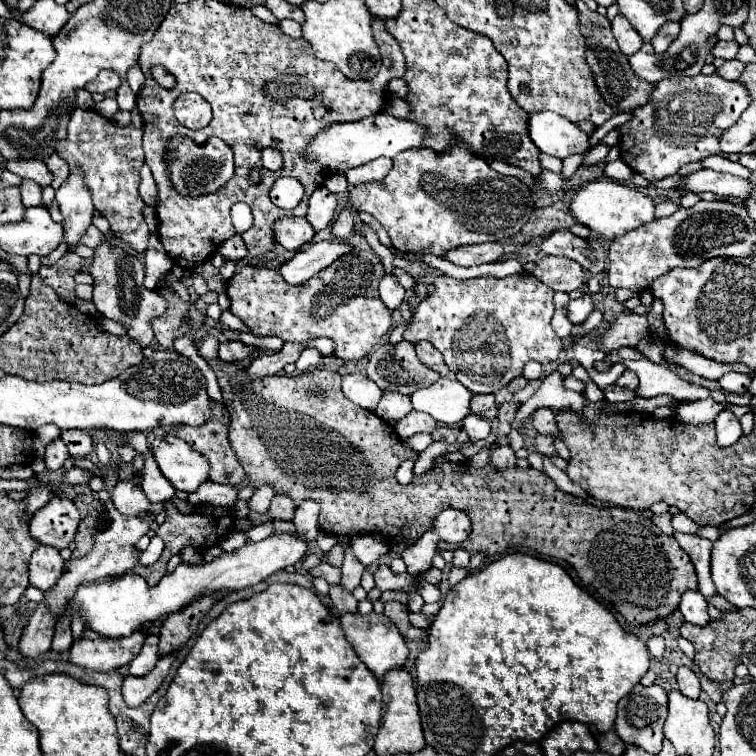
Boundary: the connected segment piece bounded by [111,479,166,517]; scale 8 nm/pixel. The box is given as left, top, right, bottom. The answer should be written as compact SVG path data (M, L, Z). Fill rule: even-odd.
M125 479L115 485L115 489L111 493L111 501L117 507L117 511L125 517L133 517L133 515L139 515L143 512L152 512L157 516L166 502L151 503L145 497L143 489L131 479Z

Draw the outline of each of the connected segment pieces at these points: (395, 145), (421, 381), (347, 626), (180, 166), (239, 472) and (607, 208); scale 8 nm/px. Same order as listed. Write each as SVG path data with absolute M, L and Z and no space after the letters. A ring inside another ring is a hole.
M377 113L359 121L351 123L335 123L329 129L321 131L313 143L305 149L307 159L317 159L323 165L327 165L333 173L345 173L351 167L359 167L371 159L377 157L395 157L401 151L407 149L419 149L423 147L423 139L427 137L427 127L409 121L409 119L399 119L387 113Z
M401 341L397 345L381 345L369 355L367 377L373 379L381 391L411 395L415 389L437 381L439 373L427 369L417 359L411 343Z
M345 613L341 615L341 627L345 631L347 641L353 645L357 657L367 665L367 669L377 677L383 679L383 675L395 667L403 667L409 655L409 649L399 633L399 629L385 617L377 613L359 615L359 613Z
M173 137L167 149L167 159L171 169L171 183L181 195L195 197L217 191L233 177L233 151L219 137L209 137L203 143L195 143L189 137Z
M211 399L211 411L215 413L215 417L211 417L207 425L182 426L177 430L176 435L207 458L211 465L210 481L239 485L245 481L247 475L227 441L229 411L223 403L213 399Z
M599 177L593 183L577 187L569 205L569 213L577 223L589 227L591 231L607 239L621 237L629 233L631 229L637 229L639 225L653 221L655 219L653 211L655 211L655 205L649 195L641 193L639 189L627 187L625 183L611 179L611 177Z

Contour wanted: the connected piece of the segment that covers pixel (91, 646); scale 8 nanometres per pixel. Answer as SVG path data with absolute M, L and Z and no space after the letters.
M85 629L79 641L73 641L69 649L69 661L77 667L91 669L91 671L113 671L125 667L135 653L141 651L145 641L145 629L135 631L131 637L125 639L111 639Z

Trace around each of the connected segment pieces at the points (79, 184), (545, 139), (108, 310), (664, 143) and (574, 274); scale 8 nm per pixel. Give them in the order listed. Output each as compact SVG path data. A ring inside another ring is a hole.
M71 169L67 181L57 189L57 203L63 213L63 227L69 249L79 243L79 237L91 225L95 207L91 203L91 191L83 181L79 169Z
M551 111L529 115L529 137L543 151L557 159L589 149L589 135L565 117Z
M103 239L93 253L93 259L89 263L89 273L93 277L93 303L101 315L107 319L113 319L127 327L127 335L139 345L147 347L151 345L155 333L151 329L151 321L159 315L163 315L163 309L167 307L167 301L163 301L163 295L159 291L149 291L143 285L143 263L109 243L109 239Z
M695 75L695 77L671 77L657 83L655 91L651 93L651 99L647 105L637 107L633 113L633 119L621 127L621 159L637 173L641 173L645 179L663 179L667 175L675 175L681 165L687 165L691 161L701 161L703 157L720 154L735 162L739 160L739 154L724 154L719 149L719 137L725 129L729 129L739 115L749 107L751 97L747 89L737 81L727 81L713 75Z
M543 257L537 263L533 275L551 289L565 293L573 289L581 289L585 285L583 267L565 257Z

